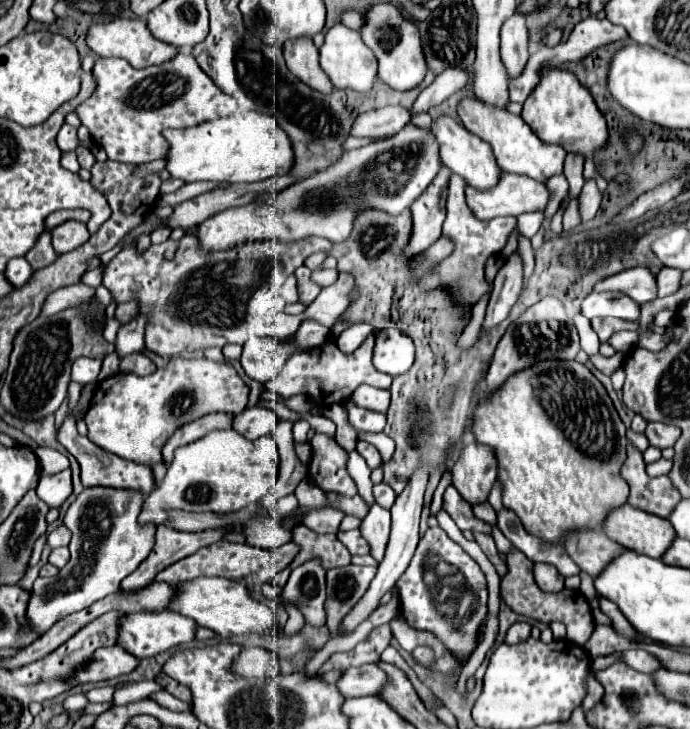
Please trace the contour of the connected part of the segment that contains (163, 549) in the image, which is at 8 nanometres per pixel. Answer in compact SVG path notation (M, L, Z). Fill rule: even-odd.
M158 526L154 536L154 546L150 556L138 566L136 572L132 572L126 580L122 580L120 590L136 592L146 586L150 586L158 572L168 568L170 564L194 554L198 548L210 546L218 540L222 540L226 532L180 532L170 526Z

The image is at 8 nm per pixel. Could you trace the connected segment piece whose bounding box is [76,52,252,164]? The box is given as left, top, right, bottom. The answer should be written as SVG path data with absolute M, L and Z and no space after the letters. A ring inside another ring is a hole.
M178 52L162 66L132 68L122 58L98 58L94 64L98 88L90 100L76 110L92 138L106 150L110 160L144 164L166 158L168 142L162 136L166 128L192 128L208 120L228 118L238 112L252 112L235 98L226 95L198 66L190 52Z

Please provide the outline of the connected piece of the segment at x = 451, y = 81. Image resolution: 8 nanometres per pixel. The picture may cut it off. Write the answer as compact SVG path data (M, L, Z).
M454 66L446 68L440 76L436 76L436 80L426 90L422 90L422 94L412 106L412 114L442 104L446 98L460 92L470 82L472 82L472 72L466 72L464 68L454 68Z

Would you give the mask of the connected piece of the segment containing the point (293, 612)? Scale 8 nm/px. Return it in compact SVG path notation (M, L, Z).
M290 603L285 604L285 609L289 615L288 621L284 626L284 631L288 637L296 635L304 625L304 617L296 606Z

